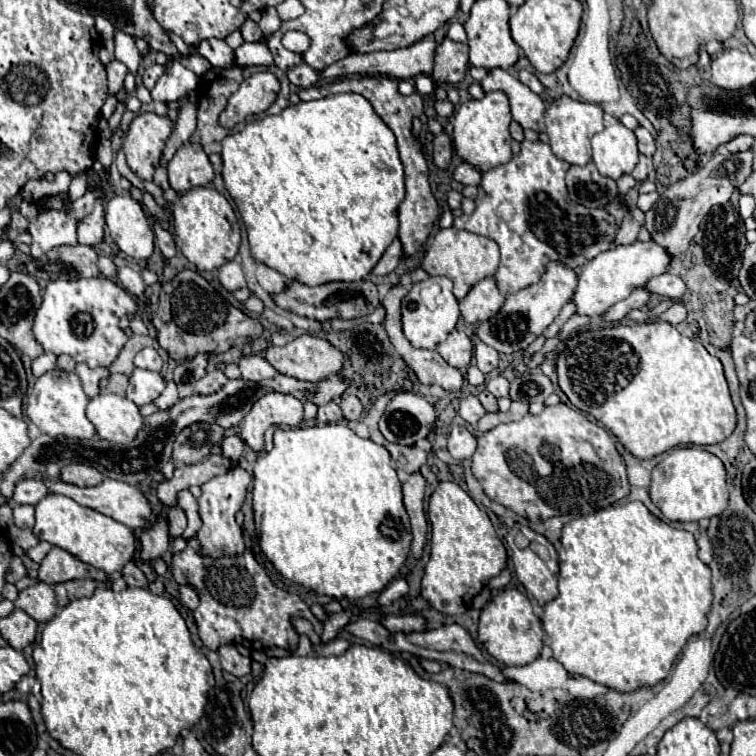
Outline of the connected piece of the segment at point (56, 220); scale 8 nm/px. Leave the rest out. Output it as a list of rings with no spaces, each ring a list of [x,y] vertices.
[[[101,189],[87,191],[81,199],[73,203],[69,211],[47,211],[29,221],[29,233],[33,235],[31,257],[41,257],[45,251],[59,245],[77,243],[77,225],[79,221],[93,211],[95,199],[101,195]]]

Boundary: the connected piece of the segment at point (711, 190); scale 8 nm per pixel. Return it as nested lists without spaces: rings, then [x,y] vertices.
[[[753,149],[741,151],[737,155],[729,151],[713,153],[713,157],[695,175],[689,175],[687,179],[673,183],[665,191],[665,195],[659,197],[655,205],[645,213],[647,217],[645,227],[651,233],[651,239],[657,245],[665,247],[665,251],[669,251],[673,261],[681,259],[693,235],[697,233],[701,219],[709,213],[709,209],[717,203],[727,203],[735,187],[739,187],[751,175],[751,161],[753,161]]]

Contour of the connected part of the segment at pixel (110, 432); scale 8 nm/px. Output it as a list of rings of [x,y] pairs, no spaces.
[[[115,393],[93,397],[87,405],[87,419],[95,425],[99,437],[111,443],[131,443],[143,425],[139,407]]]

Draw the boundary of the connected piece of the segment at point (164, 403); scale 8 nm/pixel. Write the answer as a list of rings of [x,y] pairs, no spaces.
[[[169,381],[169,383],[167,383],[167,387],[165,387],[165,391],[155,399],[155,405],[157,405],[157,409],[167,411],[167,409],[169,409],[169,407],[173,407],[177,401],[179,401],[177,387],[175,387],[175,383],[173,383],[173,381]]]

